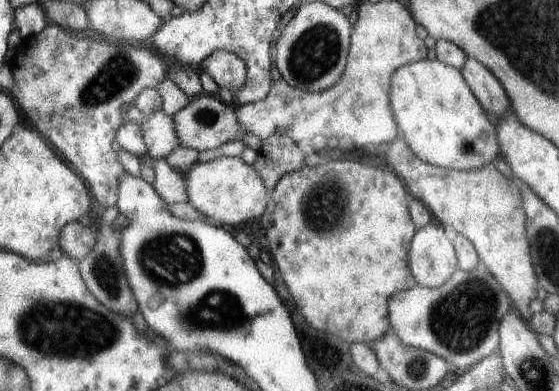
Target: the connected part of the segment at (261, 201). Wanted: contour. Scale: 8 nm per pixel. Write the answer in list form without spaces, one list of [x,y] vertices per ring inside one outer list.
[[[220,156],[207,162],[198,161],[186,177],[191,205],[204,216],[220,221],[227,228],[262,219],[268,211],[272,191],[255,166],[250,166],[242,157]]]

